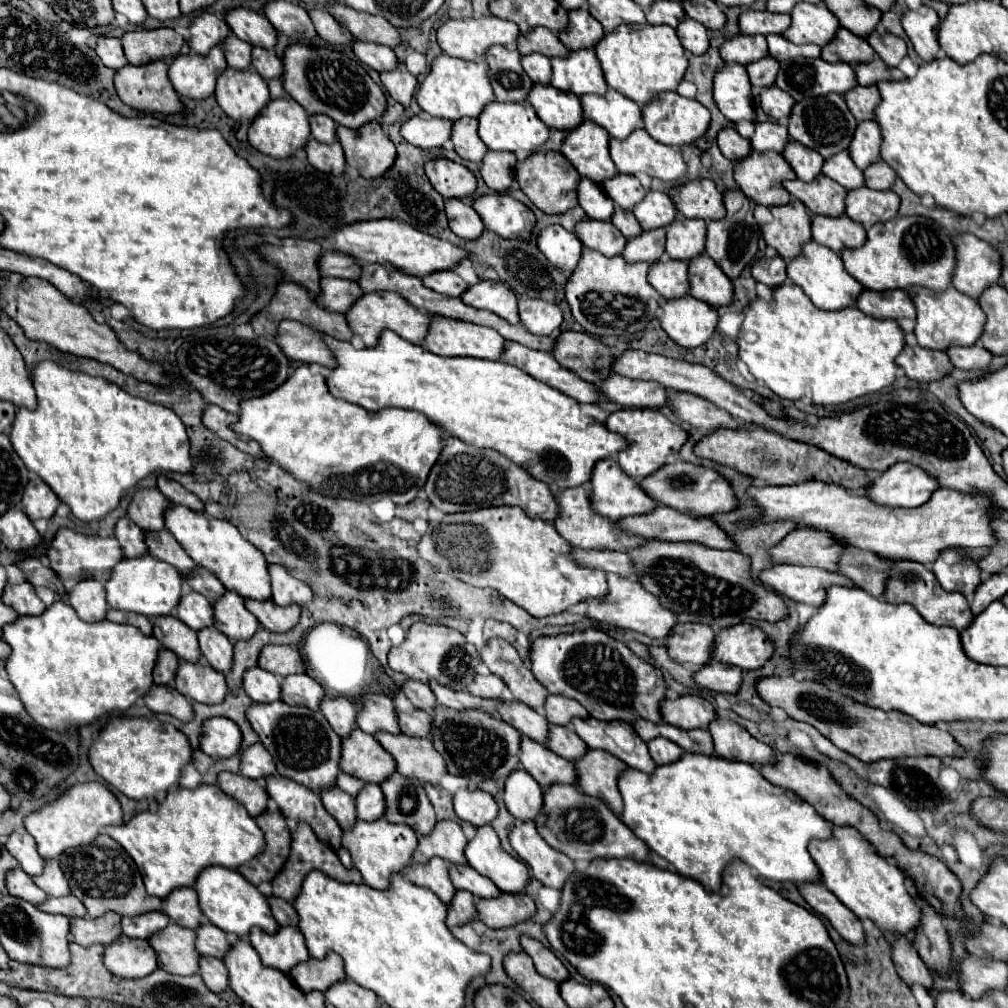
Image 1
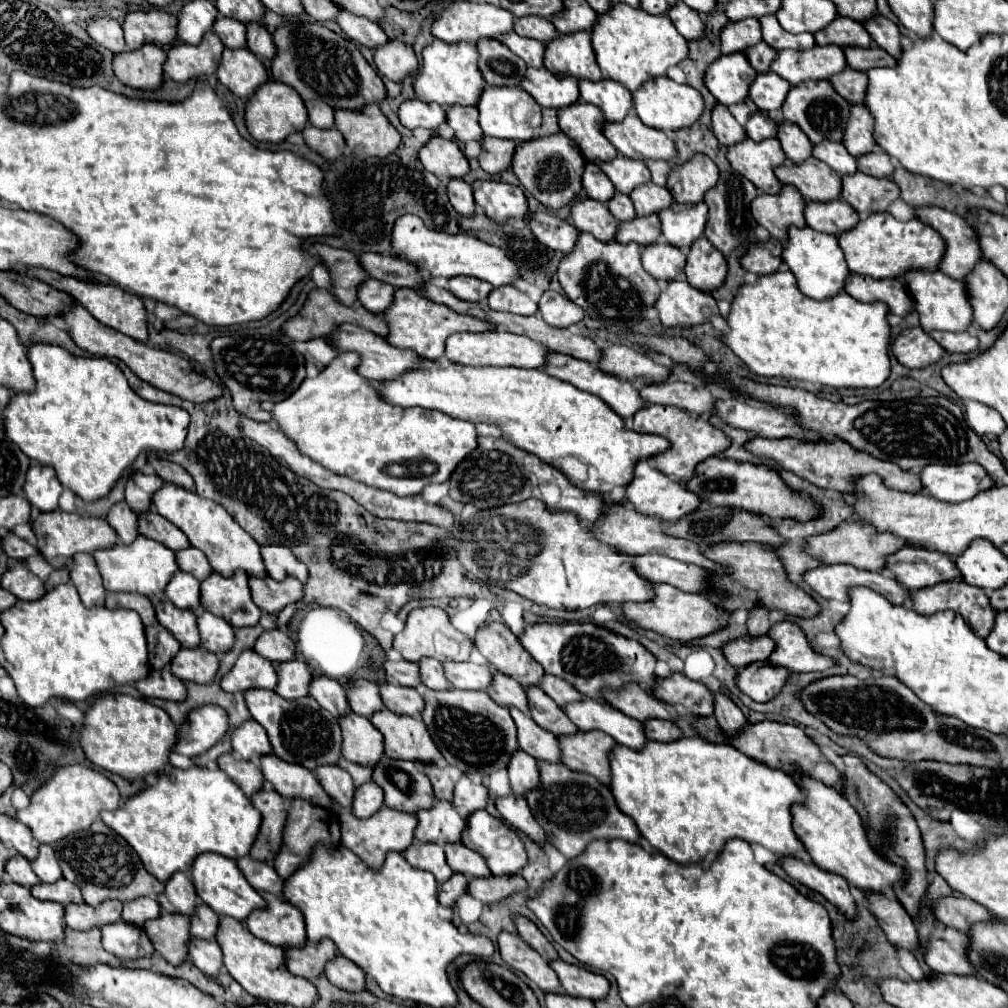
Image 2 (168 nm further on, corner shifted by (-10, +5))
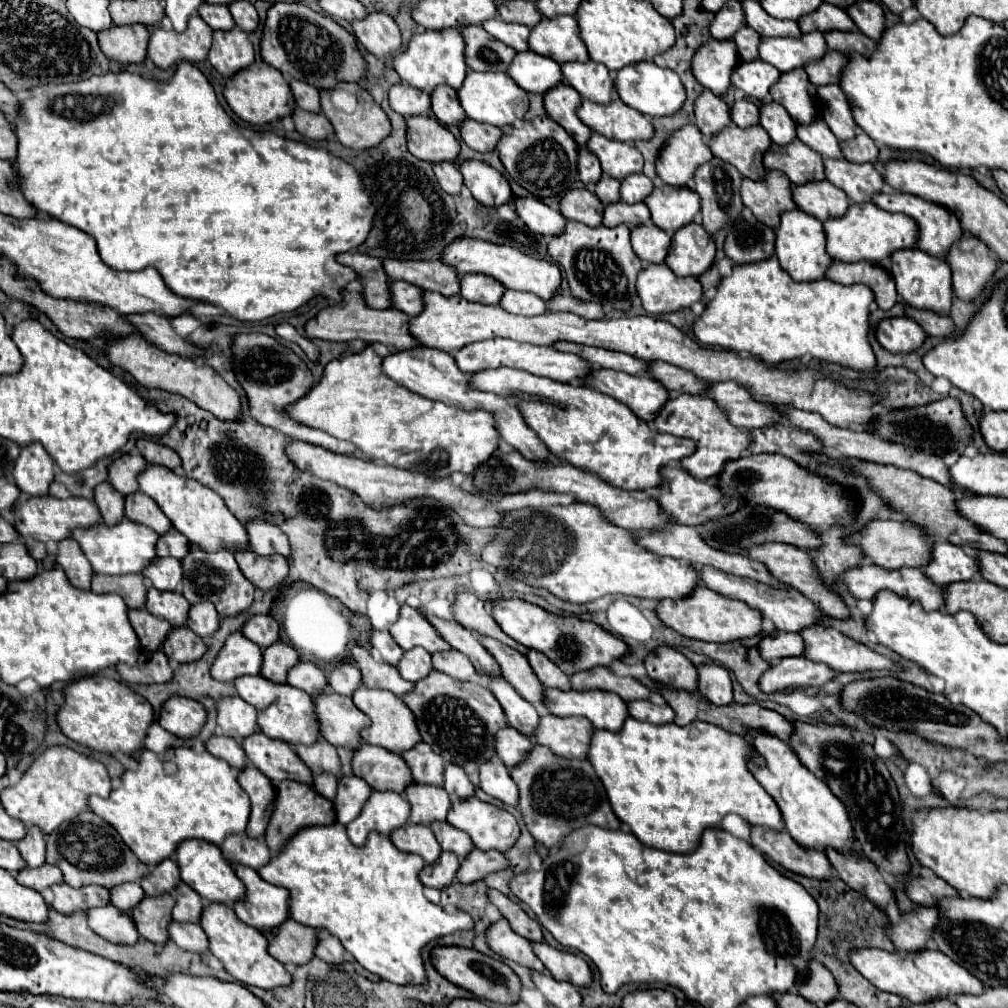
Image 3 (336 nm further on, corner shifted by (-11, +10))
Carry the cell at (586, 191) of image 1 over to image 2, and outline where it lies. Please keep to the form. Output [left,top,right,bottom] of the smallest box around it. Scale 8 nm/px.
[582,164,614,204]

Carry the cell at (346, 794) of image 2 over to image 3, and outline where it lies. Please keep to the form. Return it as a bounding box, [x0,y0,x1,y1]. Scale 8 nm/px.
[295,741,341,775]

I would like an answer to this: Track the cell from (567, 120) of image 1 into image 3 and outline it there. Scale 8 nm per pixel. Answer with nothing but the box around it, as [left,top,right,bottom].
[507,51,563,95]

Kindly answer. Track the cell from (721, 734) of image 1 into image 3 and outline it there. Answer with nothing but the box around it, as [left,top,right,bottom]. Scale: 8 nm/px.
[697,663,733,705]

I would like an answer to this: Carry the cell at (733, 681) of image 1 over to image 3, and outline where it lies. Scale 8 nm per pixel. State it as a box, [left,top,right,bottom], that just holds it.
[759,657,839,693]

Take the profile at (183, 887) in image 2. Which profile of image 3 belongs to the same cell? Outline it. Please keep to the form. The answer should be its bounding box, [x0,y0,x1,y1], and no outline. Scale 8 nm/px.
[141,859,181,897]

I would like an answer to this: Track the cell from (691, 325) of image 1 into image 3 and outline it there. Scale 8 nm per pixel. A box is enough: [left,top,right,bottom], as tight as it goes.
[635,265,703,315]

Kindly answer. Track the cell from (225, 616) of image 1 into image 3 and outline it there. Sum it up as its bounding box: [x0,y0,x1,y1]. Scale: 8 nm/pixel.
[181,545,255,617]

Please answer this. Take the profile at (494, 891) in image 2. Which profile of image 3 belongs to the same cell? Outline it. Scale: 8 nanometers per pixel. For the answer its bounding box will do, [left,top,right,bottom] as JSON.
[457,849,507,883]

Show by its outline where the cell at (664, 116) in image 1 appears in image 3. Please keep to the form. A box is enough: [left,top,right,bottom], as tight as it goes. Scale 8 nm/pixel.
[613,61,685,117]

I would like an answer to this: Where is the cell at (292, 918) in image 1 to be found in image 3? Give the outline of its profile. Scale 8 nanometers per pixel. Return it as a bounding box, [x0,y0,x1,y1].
[221,833,271,869]

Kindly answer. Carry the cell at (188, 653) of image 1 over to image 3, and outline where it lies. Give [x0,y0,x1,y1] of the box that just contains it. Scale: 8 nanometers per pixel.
[145,587,189,627]

